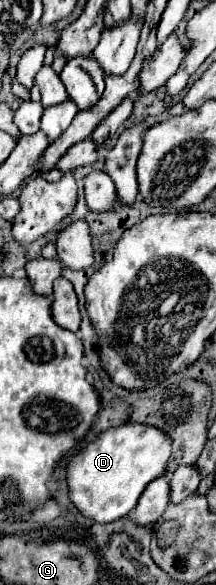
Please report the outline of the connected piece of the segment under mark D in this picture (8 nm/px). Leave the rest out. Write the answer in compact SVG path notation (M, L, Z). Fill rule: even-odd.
M124 423L100 433L82 451L70 457L68 463L68 497L72 505L92 521L110 523L126 517L138 503L150 481L166 471L166 461L172 453L172 441L154 427Z

